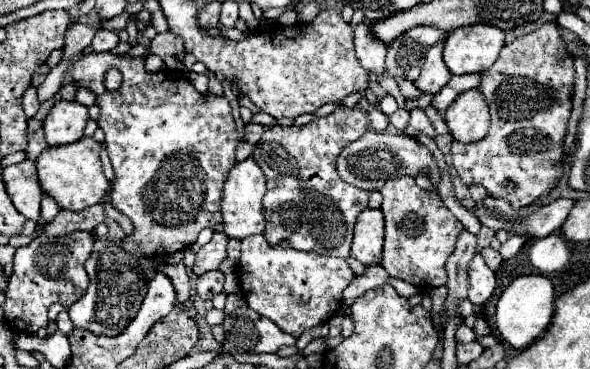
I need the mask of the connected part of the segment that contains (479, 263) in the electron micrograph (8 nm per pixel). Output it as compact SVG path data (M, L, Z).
M476 254L476 258L472 258L470 262L468 276L470 276L468 300L476 306L484 306L492 296L492 292L496 290L496 274L486 266L484 258Z

